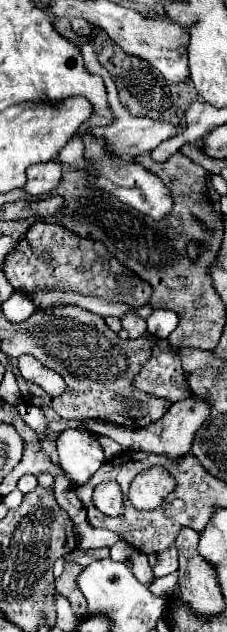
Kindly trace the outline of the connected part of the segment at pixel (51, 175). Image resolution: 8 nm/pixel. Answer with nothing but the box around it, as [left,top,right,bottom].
[23,160,63,196]

